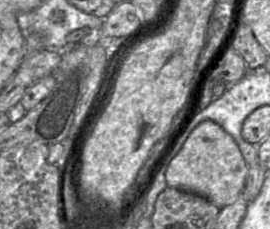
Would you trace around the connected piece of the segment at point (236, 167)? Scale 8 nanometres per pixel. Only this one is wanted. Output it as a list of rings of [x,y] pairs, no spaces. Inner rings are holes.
[[[205,120],[192,131],[169,164],[166,182],[168,187],[199,194],[222,209],[242,194],[248,168],[235,139],[218,123]]]

